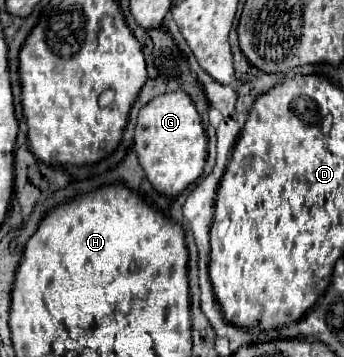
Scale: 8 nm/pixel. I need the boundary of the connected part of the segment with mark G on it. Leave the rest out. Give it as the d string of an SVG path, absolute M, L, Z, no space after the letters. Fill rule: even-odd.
M177 91L151 99L151 103L147 103L139 111L133 149L139 157L139 163L147 179L159 193L175 197L185 187L195 183L205 167L207 137L191 97L185 95L183 91Z

